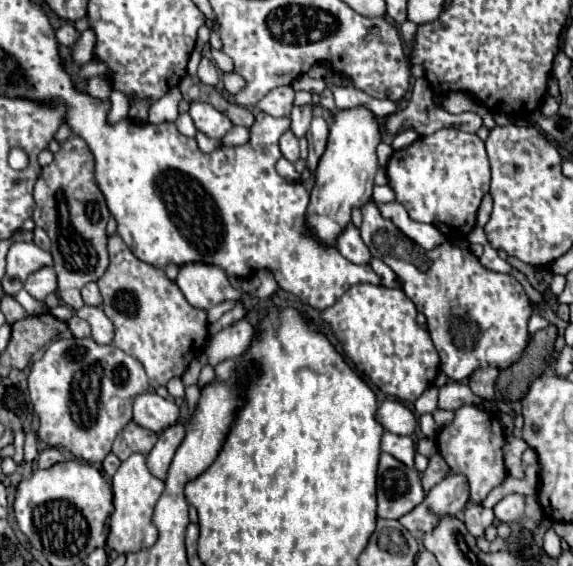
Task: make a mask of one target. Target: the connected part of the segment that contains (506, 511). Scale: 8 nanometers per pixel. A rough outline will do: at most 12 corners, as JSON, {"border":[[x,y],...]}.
{"border":[[510,494],[494,506],[500,522],[520,524],[524,496]]}

